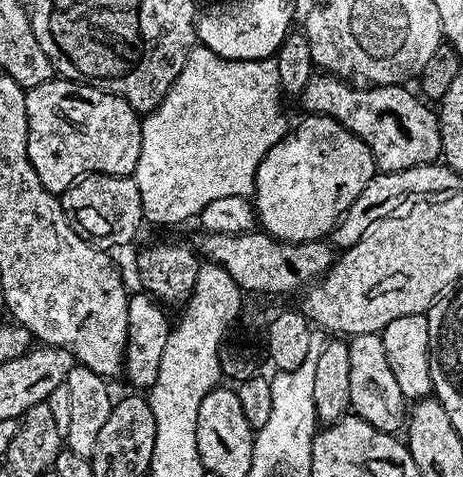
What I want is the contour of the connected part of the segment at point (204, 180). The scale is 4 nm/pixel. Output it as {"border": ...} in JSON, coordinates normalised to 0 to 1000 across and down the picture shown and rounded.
{"border":[[[423,92],[408,109],[400,126],[400,143],[391,143],[391,159],[365,184],[356,210],[324,239],[307,249],[305,262],[309,283],[305,285],[305,327],[296,335],[296,352],[287,367],[296,394],[305,403],[305,428],[309,430],[309,453],[320,468],[337,465],[343,474],[378,474],[402,457],[419,459],[451,428],[451,419],[469,419],[477,411],[542,411],[551,405],[551,371],[564,335],[600,298],[611,296],[624,279],[620,247],[611,241],[611,222],[603,216],[607,208],[607,182],[598,168],[598,134],[592,119],[553,117],[546,126],[503,126],[479,122],[436,92]]]}

